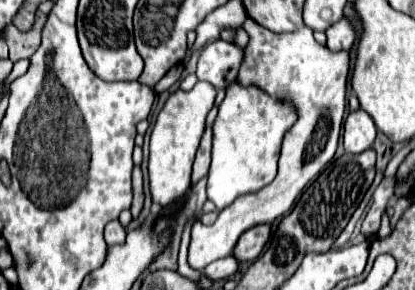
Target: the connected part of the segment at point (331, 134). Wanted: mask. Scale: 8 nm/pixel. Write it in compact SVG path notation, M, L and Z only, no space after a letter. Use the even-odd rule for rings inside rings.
M246 19L244 29L250 35L250 43L246 45L246 59L240 67L238 81L244 85L258 85L268 93L270 85L276 87L276 97L288 97L298 109L298 121L284 137L278 175L266 189L240 195L218 215L214 225L206 227L200 219L194 221L188 263L198 271L204 271L204 267L216 259L230 255L238 243L238 237L250 227L272 223L292 209L304 187L316 179L332 161L346 109L350 51L330 51L326 45L320 45L314 39L312 29L308 27L296 33L272 33L252 19Z

